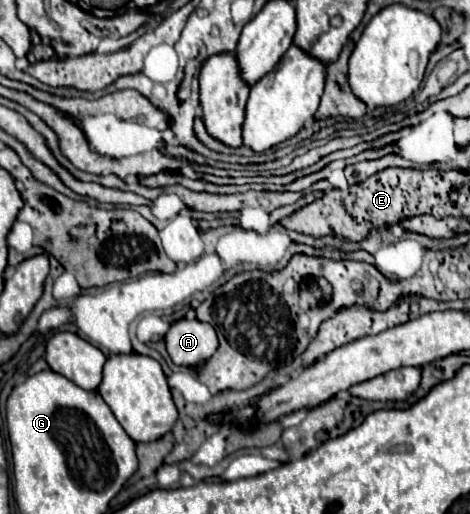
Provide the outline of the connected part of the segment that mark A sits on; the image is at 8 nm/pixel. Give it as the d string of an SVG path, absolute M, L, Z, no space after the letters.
M188 318L176 320L166 332L164 340L172 362L190 368L196 368L210 358L218 346L216 332L210 324Z

